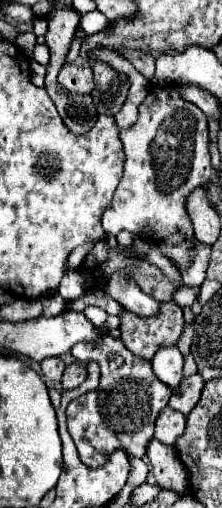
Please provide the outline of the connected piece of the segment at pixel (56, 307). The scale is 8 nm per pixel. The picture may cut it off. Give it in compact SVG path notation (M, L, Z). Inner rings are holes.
M47 295L47 299L43 301L43 315L53 317L63 311L63 305L65 305L65 301L59 295Z

